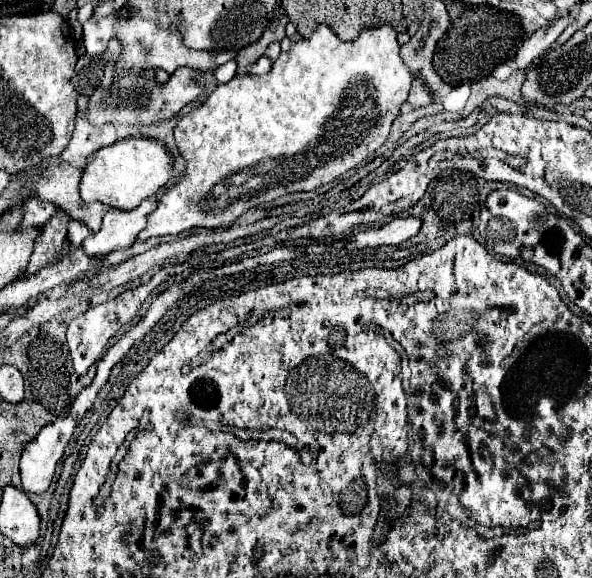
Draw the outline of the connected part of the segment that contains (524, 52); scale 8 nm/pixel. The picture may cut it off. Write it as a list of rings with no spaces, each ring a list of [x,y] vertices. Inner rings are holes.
[[[571,16],[559,18],[553,26],[549,26],[549,30],[539,30],[537,34],[533,34],[529,40],[525,40],[525,44],[519,48],[519,52],[513,56],[515,62],[515,70],[527,70],[533,60],[541,58],[551,46],[553,42],[559,38],[559,34],[563,32],[563,28],[571,22]]]

